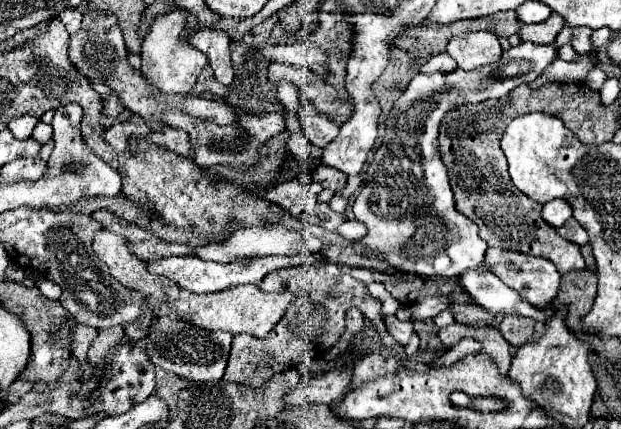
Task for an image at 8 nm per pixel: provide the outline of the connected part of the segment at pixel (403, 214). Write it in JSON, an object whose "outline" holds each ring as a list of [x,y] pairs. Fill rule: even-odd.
{"outline":[[[519,43],[503,51],[501,61],[465,71],[461,67],[447,73],[415,75],[385,119],[381,147],[365,173],[365,185],[353,203],[357,221],[367,225],[367,235],[359,241],[371,255],[383,257],[391,269],[419,277],[459,277],[473,269],[493,273],[485,263],[487,241],[479,237],[475,223],[455,209],[449,175],[439,151],[439,127],[447,111],[465,103],[501,99],[521,83],[533,83],[555,59],[555,45]],[[427,165],[431,165],[431,193],[427,193]],[[419,231],[419,237],[413,237]]]}

